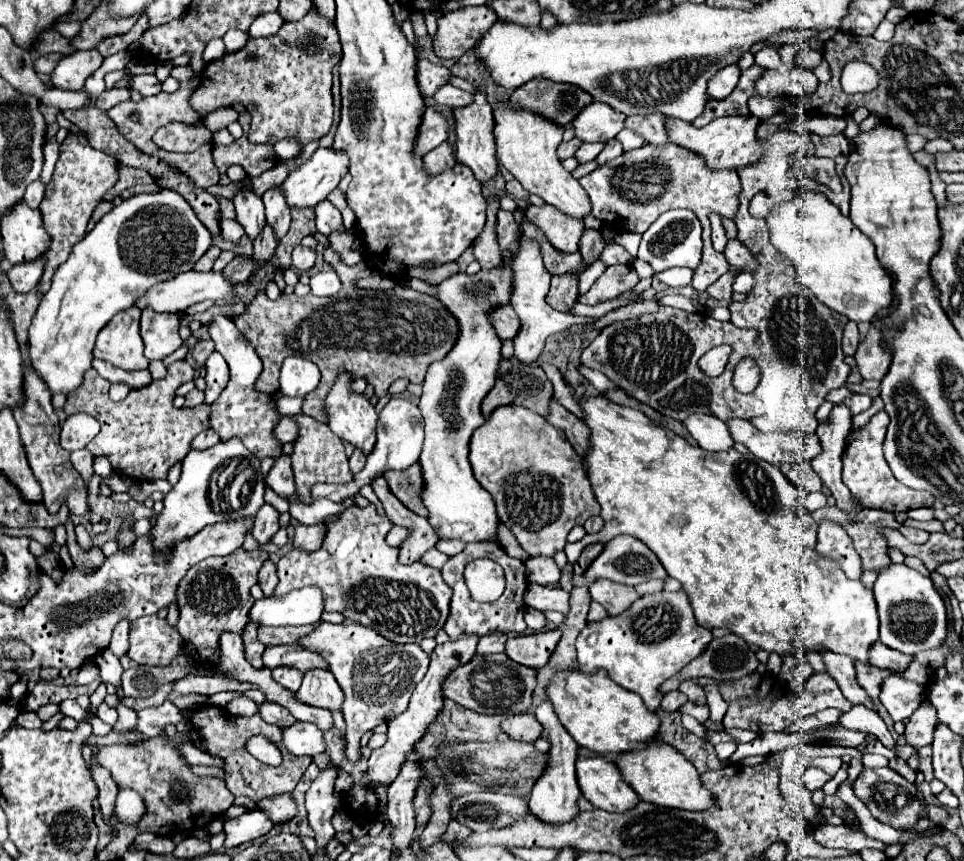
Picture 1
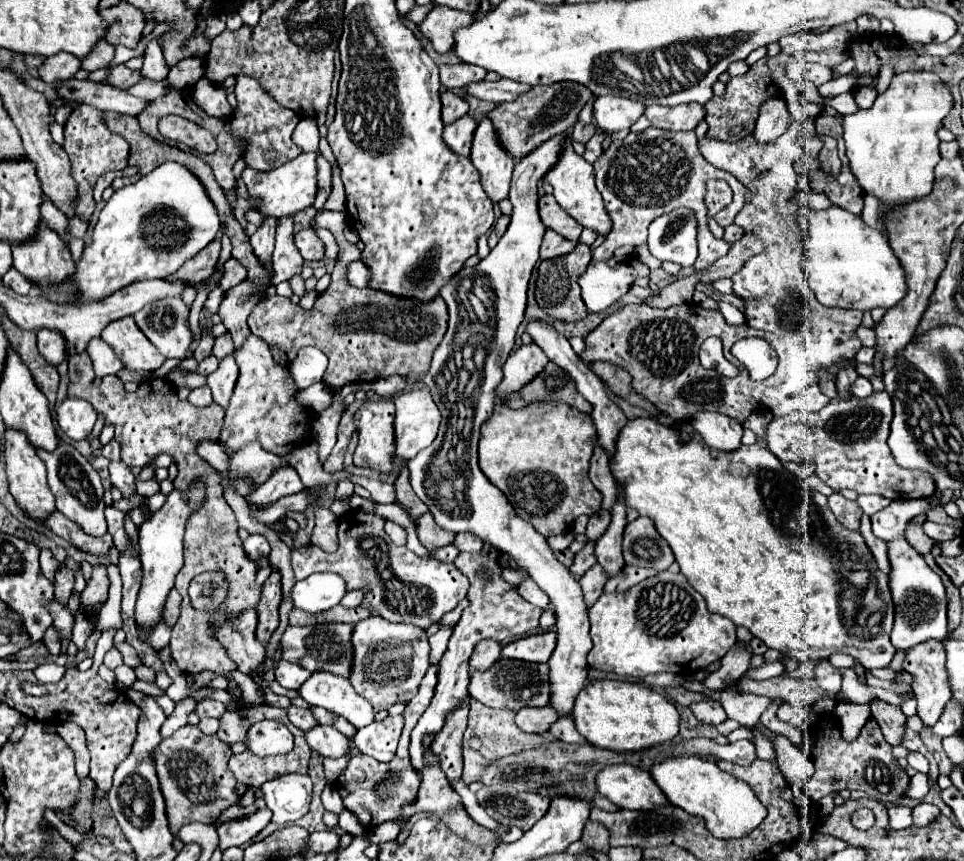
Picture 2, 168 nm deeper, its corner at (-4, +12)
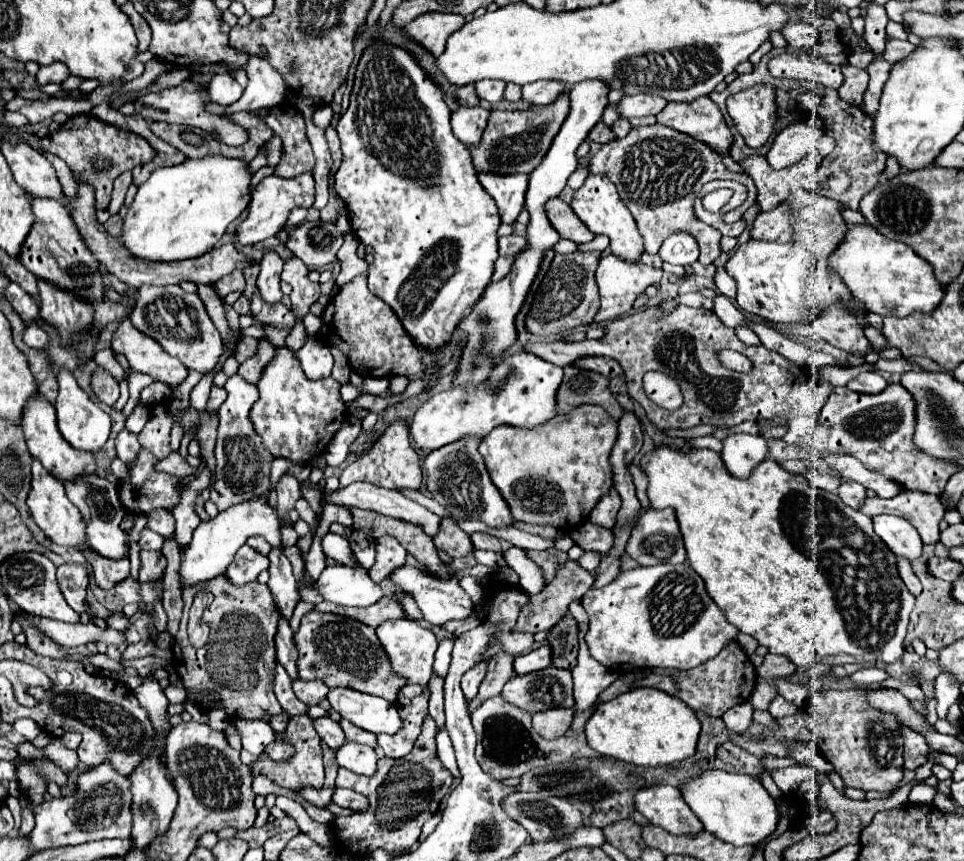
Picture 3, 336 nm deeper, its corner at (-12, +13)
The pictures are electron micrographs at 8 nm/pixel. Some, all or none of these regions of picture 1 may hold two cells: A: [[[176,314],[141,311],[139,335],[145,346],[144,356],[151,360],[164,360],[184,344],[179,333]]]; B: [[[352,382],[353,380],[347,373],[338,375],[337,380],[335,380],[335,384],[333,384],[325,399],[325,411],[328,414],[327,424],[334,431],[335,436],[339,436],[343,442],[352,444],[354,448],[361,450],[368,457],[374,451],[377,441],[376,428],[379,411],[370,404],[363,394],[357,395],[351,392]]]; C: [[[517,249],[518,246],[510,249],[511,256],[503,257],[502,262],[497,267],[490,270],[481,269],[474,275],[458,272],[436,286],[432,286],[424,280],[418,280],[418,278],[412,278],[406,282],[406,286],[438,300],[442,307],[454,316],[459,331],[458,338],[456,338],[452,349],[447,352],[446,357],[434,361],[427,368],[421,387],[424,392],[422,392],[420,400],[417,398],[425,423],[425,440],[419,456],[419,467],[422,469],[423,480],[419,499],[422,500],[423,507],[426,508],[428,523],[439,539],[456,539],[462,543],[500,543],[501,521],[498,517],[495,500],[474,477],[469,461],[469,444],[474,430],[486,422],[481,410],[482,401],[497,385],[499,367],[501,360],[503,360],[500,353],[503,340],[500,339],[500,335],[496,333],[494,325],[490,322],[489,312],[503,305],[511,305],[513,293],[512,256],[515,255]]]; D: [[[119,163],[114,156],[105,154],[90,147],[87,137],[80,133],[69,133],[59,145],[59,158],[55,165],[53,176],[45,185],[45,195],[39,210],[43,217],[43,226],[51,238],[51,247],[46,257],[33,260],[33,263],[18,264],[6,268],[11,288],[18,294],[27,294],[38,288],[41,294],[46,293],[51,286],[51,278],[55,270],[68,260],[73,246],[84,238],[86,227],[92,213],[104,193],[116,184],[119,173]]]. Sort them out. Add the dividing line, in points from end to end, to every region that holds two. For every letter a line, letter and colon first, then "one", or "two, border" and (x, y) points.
A: one
B: one
C: one
D: two, border (46, 257), (42, 272), (37, 287)

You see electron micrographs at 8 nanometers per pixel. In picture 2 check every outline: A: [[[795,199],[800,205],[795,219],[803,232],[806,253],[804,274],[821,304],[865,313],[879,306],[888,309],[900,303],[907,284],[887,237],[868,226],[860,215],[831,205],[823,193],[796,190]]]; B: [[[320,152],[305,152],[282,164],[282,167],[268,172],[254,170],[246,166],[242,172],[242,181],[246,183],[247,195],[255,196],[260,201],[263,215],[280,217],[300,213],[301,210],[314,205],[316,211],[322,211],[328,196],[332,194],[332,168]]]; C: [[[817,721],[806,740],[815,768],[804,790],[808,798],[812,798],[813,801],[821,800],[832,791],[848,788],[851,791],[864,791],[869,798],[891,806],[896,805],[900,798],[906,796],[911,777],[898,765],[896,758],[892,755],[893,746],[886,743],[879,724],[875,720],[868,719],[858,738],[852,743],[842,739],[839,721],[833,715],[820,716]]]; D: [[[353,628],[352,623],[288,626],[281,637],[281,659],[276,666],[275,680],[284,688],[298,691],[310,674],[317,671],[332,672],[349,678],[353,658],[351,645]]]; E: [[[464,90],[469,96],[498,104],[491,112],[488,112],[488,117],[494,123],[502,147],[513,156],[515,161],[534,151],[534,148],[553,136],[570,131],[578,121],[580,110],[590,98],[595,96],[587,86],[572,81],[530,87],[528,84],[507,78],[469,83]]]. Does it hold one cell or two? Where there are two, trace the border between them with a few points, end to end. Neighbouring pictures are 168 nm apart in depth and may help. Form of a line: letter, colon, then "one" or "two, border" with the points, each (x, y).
A: two, border (830, 205), (820, 209), (805, 204), (800, 206)
B: two, border (319, 154), (316, 161), (316, 193), (313, 204)
C: one
D: two, border (281, 659), (297, 663), (311, 672)
E: two, border (531, 87), (514, 99), (508, 102), (502, 101), (498, 104)

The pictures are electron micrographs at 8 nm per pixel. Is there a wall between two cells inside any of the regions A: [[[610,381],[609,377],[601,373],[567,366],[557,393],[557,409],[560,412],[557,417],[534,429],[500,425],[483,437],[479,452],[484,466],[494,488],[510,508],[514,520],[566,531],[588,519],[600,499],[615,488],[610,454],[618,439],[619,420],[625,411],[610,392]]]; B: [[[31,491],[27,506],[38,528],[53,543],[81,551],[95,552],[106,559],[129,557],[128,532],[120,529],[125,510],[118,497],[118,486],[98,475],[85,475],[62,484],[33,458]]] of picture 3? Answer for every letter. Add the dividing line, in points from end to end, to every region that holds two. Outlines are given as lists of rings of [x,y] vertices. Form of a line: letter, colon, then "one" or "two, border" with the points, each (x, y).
A: two, border (560, 413), (566, 413), (580, 404), (598, 404), (618, 420)
B: two, border (65, 484), (65, 495), (81, 514), (85, 523), (85, 535), (94, 551)

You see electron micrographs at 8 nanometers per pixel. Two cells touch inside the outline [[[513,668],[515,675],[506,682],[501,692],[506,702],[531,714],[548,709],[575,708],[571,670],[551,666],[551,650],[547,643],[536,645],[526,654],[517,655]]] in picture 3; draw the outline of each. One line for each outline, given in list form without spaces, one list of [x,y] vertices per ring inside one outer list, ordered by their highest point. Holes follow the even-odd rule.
[[[548,644],[536,645],[530,652],[517,655],[513,668],[515,675],[527,675],[551,667],[551,650]]]
[[[554,666],[527,675],[513,675],[502,688],[501,697],[511,705],[531,714],[548,709],[575,708],[573,675],[571,670],[558,669]]]

